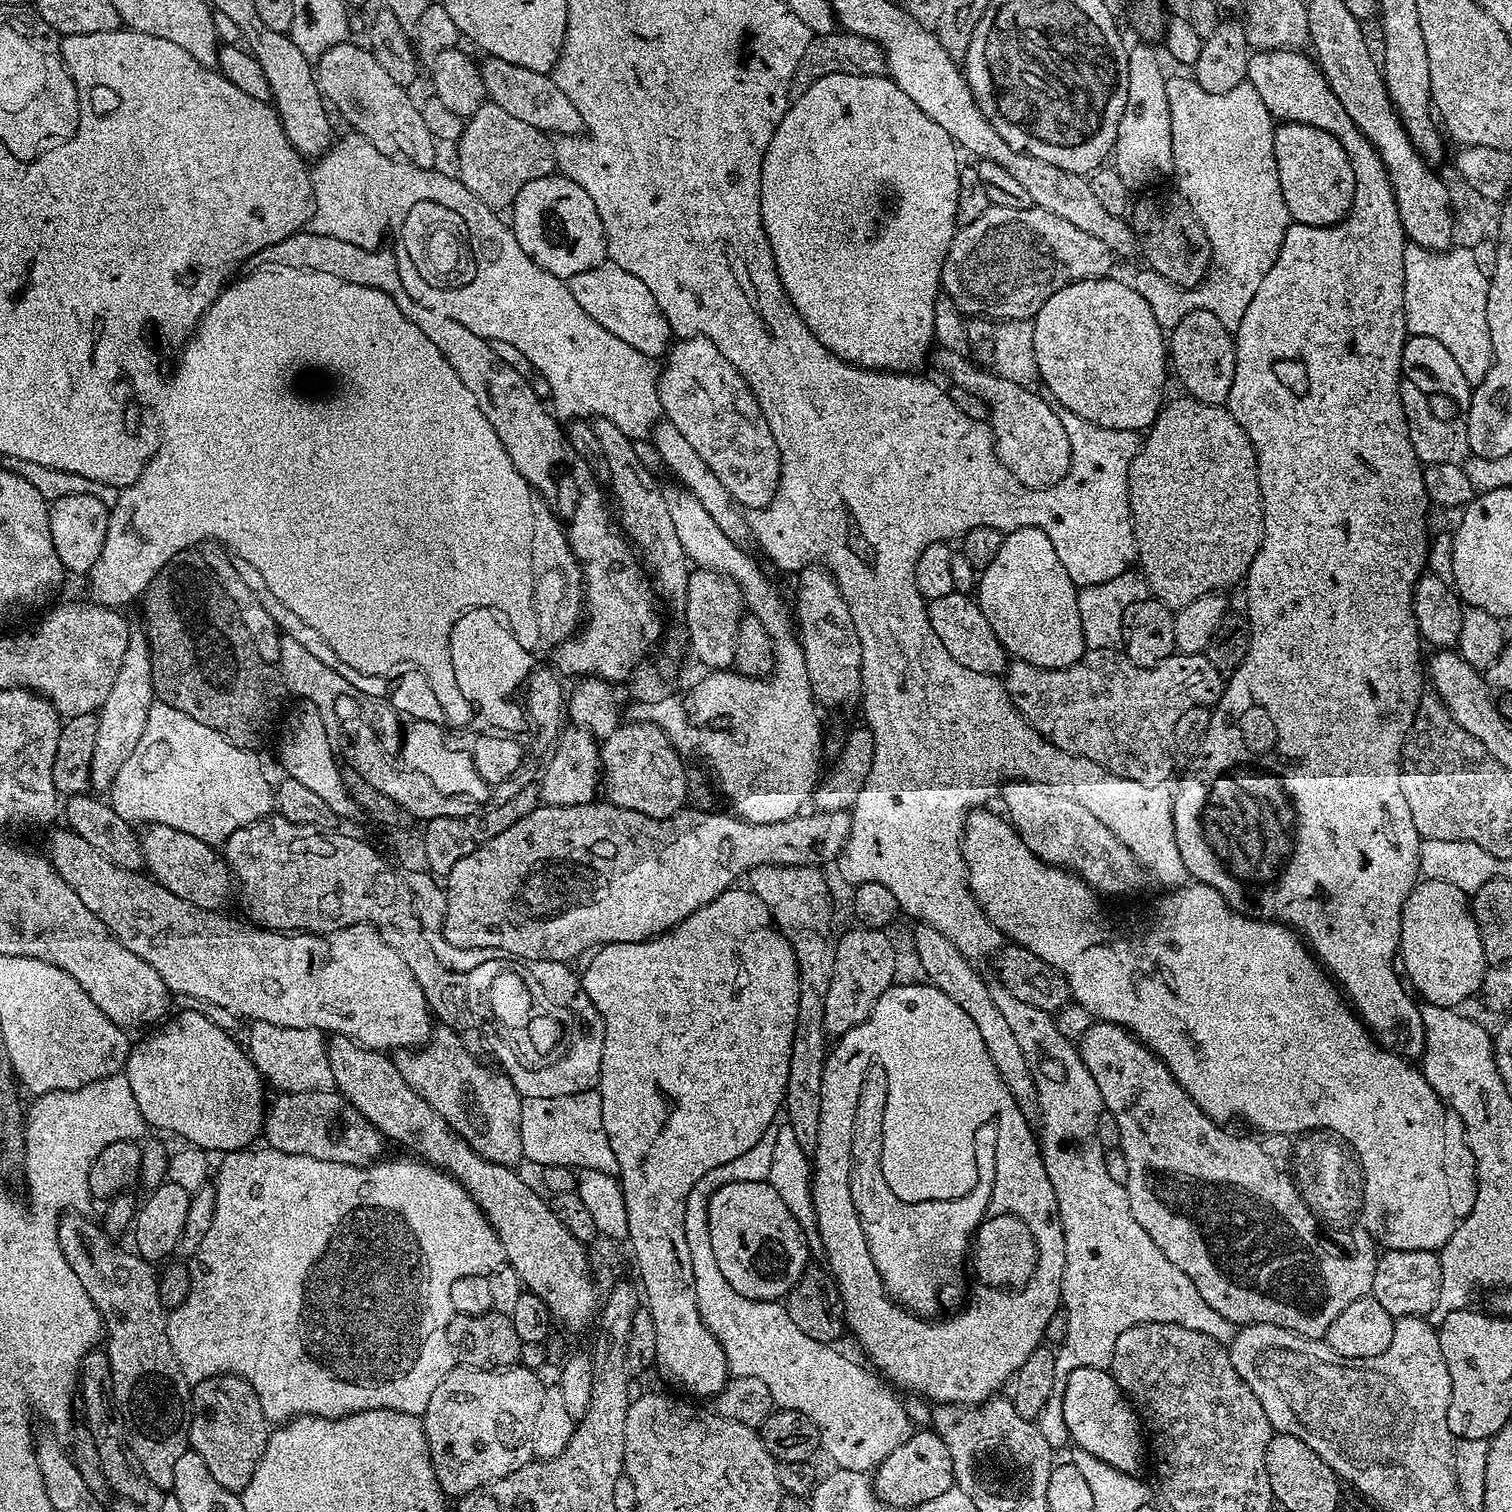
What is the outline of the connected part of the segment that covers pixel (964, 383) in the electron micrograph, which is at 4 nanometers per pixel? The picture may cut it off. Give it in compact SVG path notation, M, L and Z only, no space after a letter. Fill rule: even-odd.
M937 347L931 353L930 364L933 364L938 371L945 372L960 387L961 393L974 394L985 403L988 408L987 423L992 429L992 440L996 444L997 461L1014 479L1022 482L1028 488L1053 488L1066 475L1072 466L1074 444L1073 441L1068 441L1068 432L1064 429L1063 422L1060 421L1061 413L1043 395L1041 395L1042 397L1035 396L1028 386L1015 384L999 376L995 370L980 367L962 352L951 352Z

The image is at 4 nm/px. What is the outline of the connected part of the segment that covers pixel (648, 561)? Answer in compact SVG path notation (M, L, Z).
M595 418L591 425L600 443L602 455L606 458L606 467L610 470L608 484L610 492L612 488L613 494L616 495L614 508L618 513L618 523L624 535L628 537L629 544L638 553L663 607L665 604L676 618L683 617L690 561L678 542L677 532L674 531L666 499L663 498L661 481L652 477L653 471L638 459L633 440L622 434L622 430L614 426L614 422L606 418Z

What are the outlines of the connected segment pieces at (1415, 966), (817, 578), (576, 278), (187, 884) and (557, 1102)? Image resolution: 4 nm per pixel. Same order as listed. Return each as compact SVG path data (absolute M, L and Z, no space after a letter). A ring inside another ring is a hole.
M1421 879L1400 911L1398 960L1404 963L1402 972L1407 983L1420 991L1421 1001L1459 1009L1463 1000L1475 997L1480 991L1486 961L1466 893L1458 890L1458 886L1450 886L1450 882Z
M823 566L802 568L798 573L798 579L800 579L800 585L796 588L794 624L798 629L798 639L806 658L806 670L810 678L813 697L823 707L825 704L828 708L836 708L839 704L848 704L851 700L859 701L862 696L860 690L862 686L860 677L862 650L858 642L858 630L854 630L854 618L850 618L850 606L846 606L846 598L842 598L836 581L832 579L832 574L827 568Z
M605 262L590 270L582 270L582 274L574 274L566 280L570 294L574 294L574 302L582 306L584 315L589 316L602 330L610 330L614 338L622 338L622 342L630 342L634 350L653 358L660 358L667 353L674 340L674 333L668 325L666 314L654 302L654 294L641 280L634 278L622 266Z
M149 824L139 833L140 849L144 855L147 875L161 884L170 894L178 894L186 902L199 908L223 909L224 903L234 896L234 877L228 871L228 861L218 854L213 845L194 838L172 826Z
M599 1091L562 1094L562 1098L523 1098L520 1129L525 1161L545 1164L548 1168L589 1168L611 1173L617 1171L614 1150L610 1150L610 1138L606 1138L606 1126L602 1126L602 1098Z

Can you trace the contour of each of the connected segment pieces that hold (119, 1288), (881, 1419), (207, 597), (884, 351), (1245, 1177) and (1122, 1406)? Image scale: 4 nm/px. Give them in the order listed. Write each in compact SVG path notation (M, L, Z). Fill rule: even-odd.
M69 1211L60 1217L56 1226L58 1246L62 1246L66 1262L74 1270L74 1274L78 1274L82 1290L90 1294L94 1306L100 1311L100 1319L104 1322L106 1344L108 1340L106 1351L114 1378L112 1389L116 1406L124 1418L126 1443L130 1455L140 1465L153 1489L168 1490L174 1482L174 1462L178 1462L178 1458L182 1458L182 1454L190 1448L188 1435L192 1417L192 1388L170 1346L168 1317L165 1306L159 1298L160 1277L157 1269L152 1269L155 1267L135 1251L127 1252L126 1249L119 1248L112 1241L115 1239L106 1234L105 1229L97 1221L96 1224L92 1220L87 1220L79 1211Z
M776 1126L768 1128L766 1134L762 1134L750 1150L746 1150L746 1154L738 1154L738 1158L722 1166L714 1166L710 1174L702 1174L690 1190L684 1225L686 1242L690 1246L690 1266L694 1266L698 1314L714 1338L718 1338L732 1376L759 1378L769 1388L777 1409L789 1408L806 1414L806 1418L818 1426L823 1455L828 1455L836 1468L871 1473L891 1452L898 1450L902 1442L909 1440L914 1431L903 1402L895 1396L897 1393L886 1386L875 1371L843 1356L839 1347L814 1342L814 1338L802 1334L783 1303L751 1300L738 1294L738 1290L722 1278L722 1270L718 1270L718 1262L714 1262L714 1250L710 1246L708 1199L718 1188L730 1182L767 1178L774 1159L774 1138L778 1138Z
M195 551L180 552L148 583L143 604L157 701L174 706L174 710L182 710L182 714L194 718L194 722L202 722L202 726L210 726L210 730L222 734L234 746L259 749L272 723L281 719L286 708L284 696L289 695L289 690L279 667L268 664L262 654L258 654L242 623L242 614L238 614L238 606L234 606L230 594L222 590L208 563Z
M830 74L826 78L818 78L818 82L811 84L806 94L795 97L789 103L782 122L778 122L778 130L774 130L774 138L770 138L770 146L766 146L762 162L762 226L766 230L782 286L790 302L795 304L802 322L806 322L814 338L818 338L826 350L847 364L857 364L860 368L870 368L874 372L911 373L920 370L929 359L936 338L934 306L937 296L942 292L942 266L958 231L956 211L962 161L956 157L956 152L958 146L950 134L946 134L946 130L942 130L934 118L926 118L926 114L922 114L922 110L918 110L910 98L902 96L900 87L884 74L854 78L850 74Z
M1093 1022L1086 1030L1086 1034L1080 1036L1078 1051L1086 1070L1090 1070L1090 1078L1094 1078L1094 1082L1098 1082L1103 1107L1110 1114L1114 1114L1114 1119L1118 1122L1122 1165L1124 1164L1125 1170L1128 1171L1126 1187L1130 1198L1130 1210L1134 1214L1134 1218L1138 1218L1138 1226L1142 1226L1142 1230L1146 1230L1146 1234L1150 1234L1154 1246L1158 1246L1158 1250L1162 1250L1162 1254L1166 1254L1166 1258L1170 1258L1170 1262L1174 1262L1174 1266L1178 1266L1178 1270L1182 1270L1182 1274L1186 1274L1186 1278L1190 1278L1194 1282L1194 1286L1198 1286L1198 1294L1202 1294L1202 1299L1206 1301L1206 1306L1210 1306L1210 1310L1218 1310L1218 1314L1222 1314L1222 1318L1226 1318L1237 1326L1245 1324L1282 1326L1286 1330L1297 1332L1300 1336L1319 1340L1327 1337L1330 1322L1334 1322L1334 1318L1338 1318L1338 1314L1342 1314L1342 1310L1346 1310L1346 1306L1350 1306L1350 1302L1363 1296L1372 1295L1378 1245L1366 1229L1356 1226L1351 1230L1341 1231L1344 1233L1340 1236L1340 1248L1330 1237L1323 1236L1320 1233L1319 1226L1321 1227L1321 1225L1318 1223L1318 1217L1306 1206L1306 1202L1300 1196L1295 1179L1289 1173L1287 1176L1272 1161L1271 1154L1258 1141L1251 1140L1248 1136L1235 1136L1234 1133L1224 1129L1227 1127L1211 1120L1193 1102L1190 1094L1186 1094L1186 1090L1182 1090L1182 1086L1176 1081L1174 1074L1170 1074L1166 1065L1138 1037L1133 1036L1131 1032L1117 1024Z
M1079 1368L1074 1370L1066 1382L1062 1398L1062 1413L1071 1443L1077 1449L1088 1451L1117 1470L1139 1473L1140 1463L1146 1460L1146 1440L1142 1435L1142 1424L1132 1407L1131 1400L1124 1395L1111 1371L1102 1368Z

